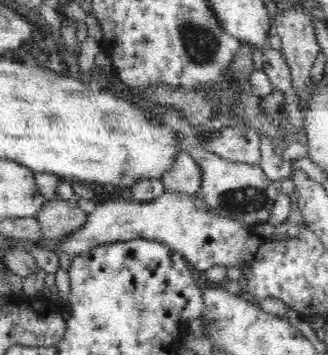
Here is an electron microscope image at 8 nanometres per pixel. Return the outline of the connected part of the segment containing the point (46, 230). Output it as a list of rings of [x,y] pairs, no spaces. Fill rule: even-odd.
[[[55,197],[47,200],[35,218],[41,226],[41,235],[45,239],[59,239],[79,229],[87,219],[74,202],[62,201]]]

